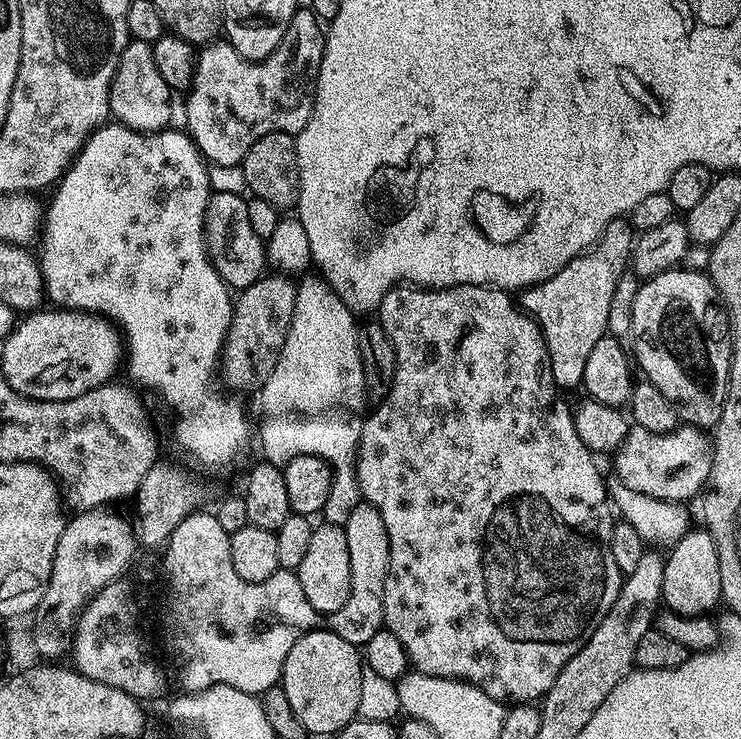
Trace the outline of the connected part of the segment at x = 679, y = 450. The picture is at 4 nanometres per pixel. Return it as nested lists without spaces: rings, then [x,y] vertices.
[[[691,426],[677,427],[674,434],[629,427],[624,440],[614,452],[616,476],[620,479],[617,481],[625,488],[659,500],[688,502],[696,491],[699,493],[708,484],[708,475],[712,473],[714,448],[704,436],[707,435],[701,429]]]

